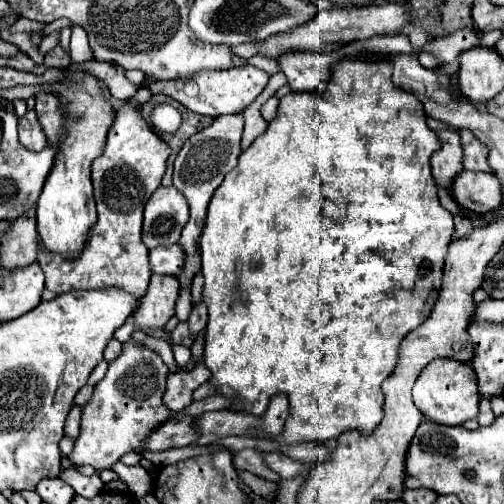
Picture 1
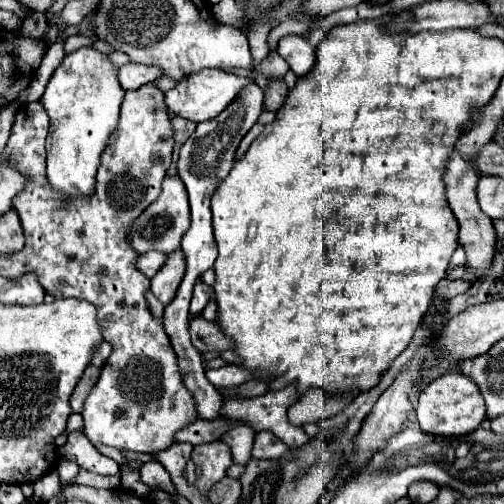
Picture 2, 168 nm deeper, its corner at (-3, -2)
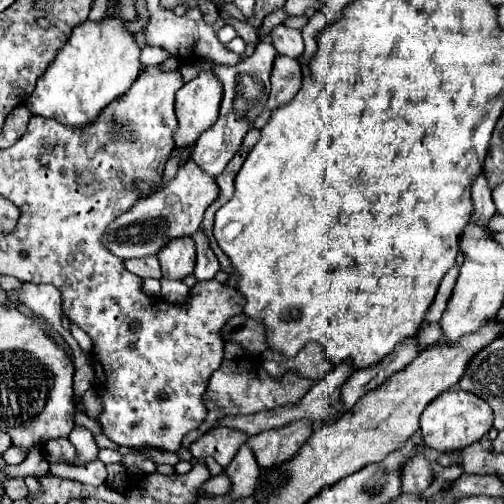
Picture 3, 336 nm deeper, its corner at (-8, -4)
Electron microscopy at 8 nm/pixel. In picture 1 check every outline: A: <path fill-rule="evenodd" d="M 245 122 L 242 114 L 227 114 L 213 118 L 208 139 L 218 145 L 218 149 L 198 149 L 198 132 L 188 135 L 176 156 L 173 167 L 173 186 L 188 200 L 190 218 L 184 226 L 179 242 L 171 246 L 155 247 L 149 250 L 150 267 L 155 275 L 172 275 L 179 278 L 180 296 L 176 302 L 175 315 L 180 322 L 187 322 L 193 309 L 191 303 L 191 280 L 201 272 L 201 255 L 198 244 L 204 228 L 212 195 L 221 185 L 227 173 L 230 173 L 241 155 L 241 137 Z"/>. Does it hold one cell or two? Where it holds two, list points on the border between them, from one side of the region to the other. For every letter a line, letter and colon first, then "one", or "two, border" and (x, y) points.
A: two, border (179, 242), (185, 252), (185, 263), (179, 278)

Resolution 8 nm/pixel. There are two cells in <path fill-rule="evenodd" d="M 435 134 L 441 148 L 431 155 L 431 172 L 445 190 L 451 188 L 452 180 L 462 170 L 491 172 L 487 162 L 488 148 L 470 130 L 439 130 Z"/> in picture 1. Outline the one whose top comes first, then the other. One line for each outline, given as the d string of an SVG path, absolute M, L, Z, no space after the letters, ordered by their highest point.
M452 129L435 131L435 134L441 148L431 155L431 172L441 187L449 190L452 180L463 170L461 137L459 132Z
M459 130L459 134L463 151L463 170L491 172L487 162L488 148L483 143L480 143L470 130Z

